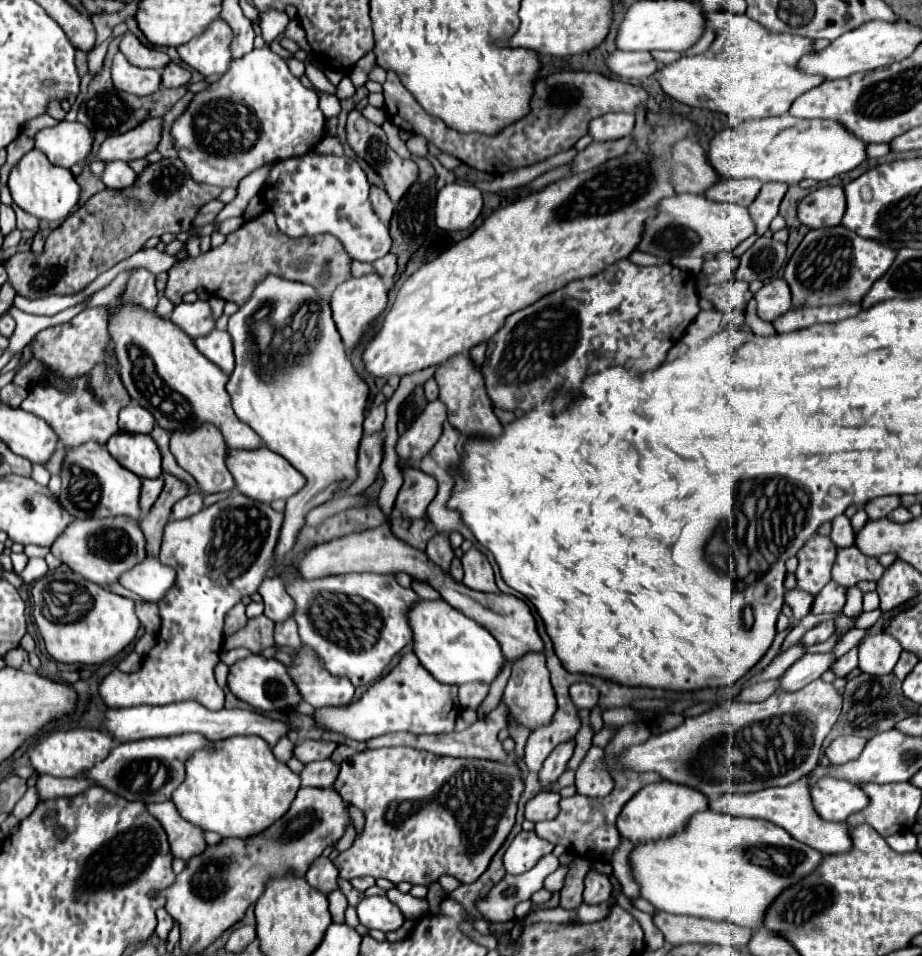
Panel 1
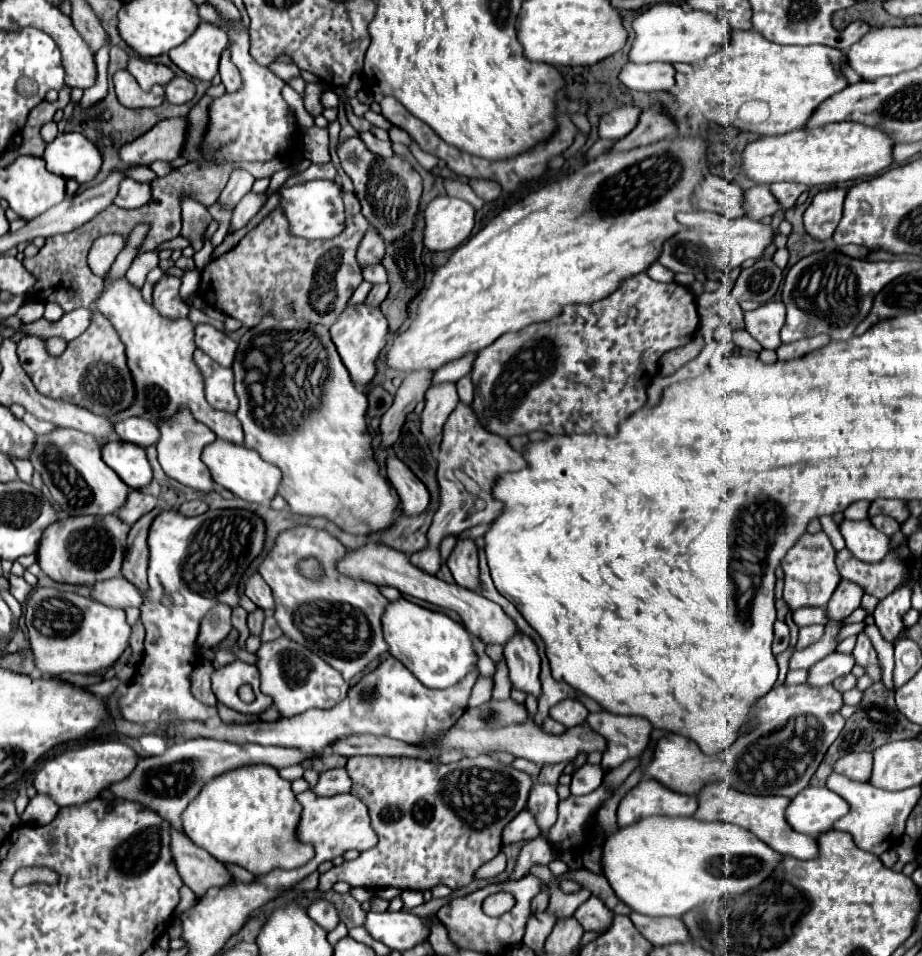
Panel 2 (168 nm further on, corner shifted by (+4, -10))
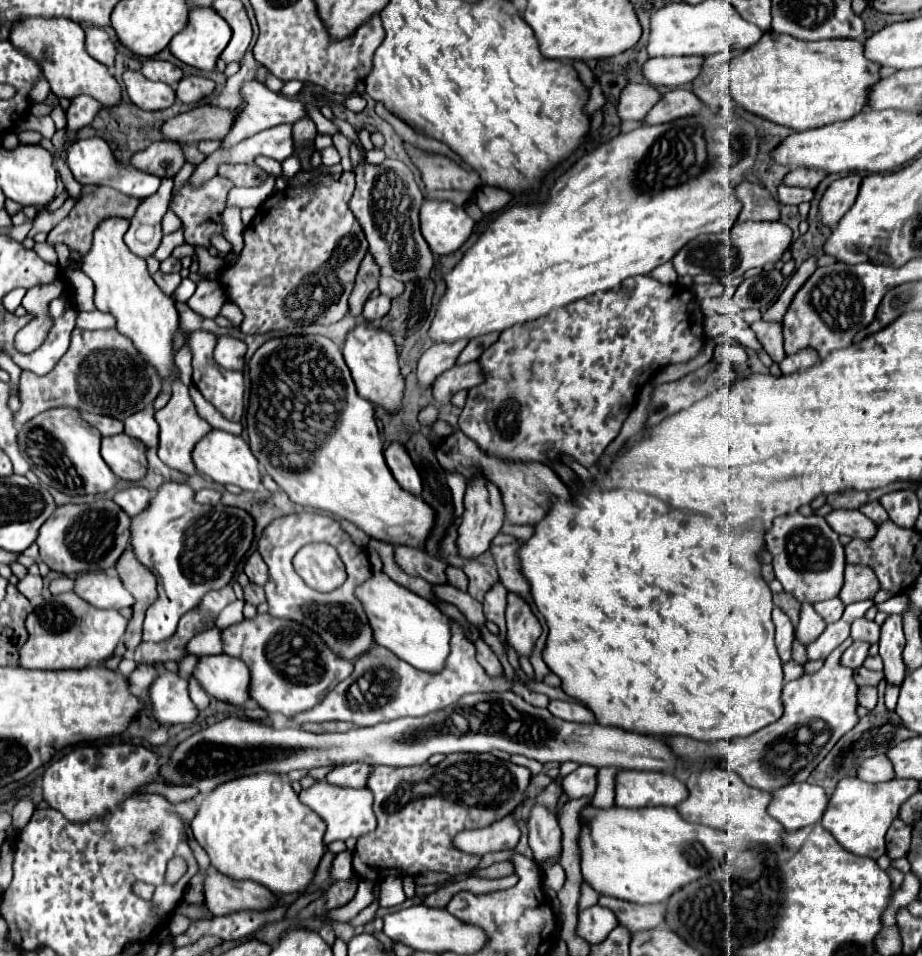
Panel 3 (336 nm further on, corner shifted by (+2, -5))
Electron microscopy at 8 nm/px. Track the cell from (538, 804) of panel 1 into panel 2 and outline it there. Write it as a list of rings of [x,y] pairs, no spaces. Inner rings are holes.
[[[528,809],[520,811],[502,831],[502,847],[524,841],[524,839],[534,839],[538,837],[538,827],[530,815]]]

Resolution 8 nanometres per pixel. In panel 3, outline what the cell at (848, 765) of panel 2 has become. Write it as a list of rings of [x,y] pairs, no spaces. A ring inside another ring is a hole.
[[[876,754],[874,758],[868,758],[858,766],[858,778],[866,782],[886,782],[894,778],[894,770],[890,760],[884,754]]]

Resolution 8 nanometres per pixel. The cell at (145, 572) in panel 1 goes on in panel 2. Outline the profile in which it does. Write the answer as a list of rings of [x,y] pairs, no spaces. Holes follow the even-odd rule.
[[[122,575],[96,583],[90,591],[90,597],[106,607],[118,607],[118,609],[142,605],[140,591],[136,591],[136,587],[128,583]]]

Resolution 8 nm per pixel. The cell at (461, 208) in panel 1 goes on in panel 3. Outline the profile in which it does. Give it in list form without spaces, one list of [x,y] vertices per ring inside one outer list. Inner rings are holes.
[[[424,200],[420,208],[422,236],[434,254],[456,252],[472,234],[474,220],[448,200]]]

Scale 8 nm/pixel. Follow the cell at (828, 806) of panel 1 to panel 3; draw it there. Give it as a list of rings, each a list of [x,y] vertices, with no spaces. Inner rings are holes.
[[[802,782],[774,790],[768,814],[774,816],[786,830],[800,830],[804,826],[820,822],[826,806],[826,792],[820,786]]]

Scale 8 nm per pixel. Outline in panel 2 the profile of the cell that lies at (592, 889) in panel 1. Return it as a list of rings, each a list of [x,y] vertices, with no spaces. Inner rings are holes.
[[[592,895],[586,903],[582,903],[578,907],[578,911],[574,913],[574,917],[582,925],[584,931],[592,931],[592,933],[602,935],[602,933],[606,933],[610,929],[614,913],[600,899],[596,899]]]

